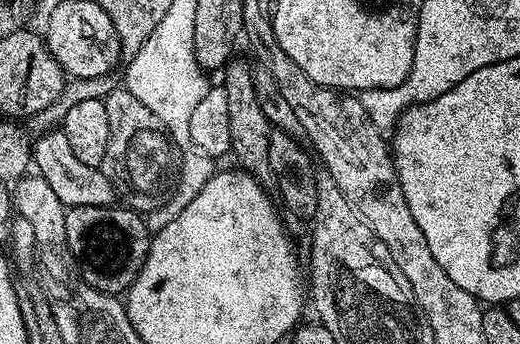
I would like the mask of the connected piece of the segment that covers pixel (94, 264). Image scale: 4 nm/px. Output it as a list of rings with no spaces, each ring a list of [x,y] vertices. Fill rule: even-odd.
[[[117,204],[104,207],[70,207],[66,210],[66,234],[68,235],[68,247],[74,253],[77,264],[81,266],[80,272],[86,282],[96,291],[104,291],[115,295],[125,294],[130,288],[136,275],[144,267],[144,259],[150,250],[151,235],[146,229],[143,214],[130,209],[118,209]]]

